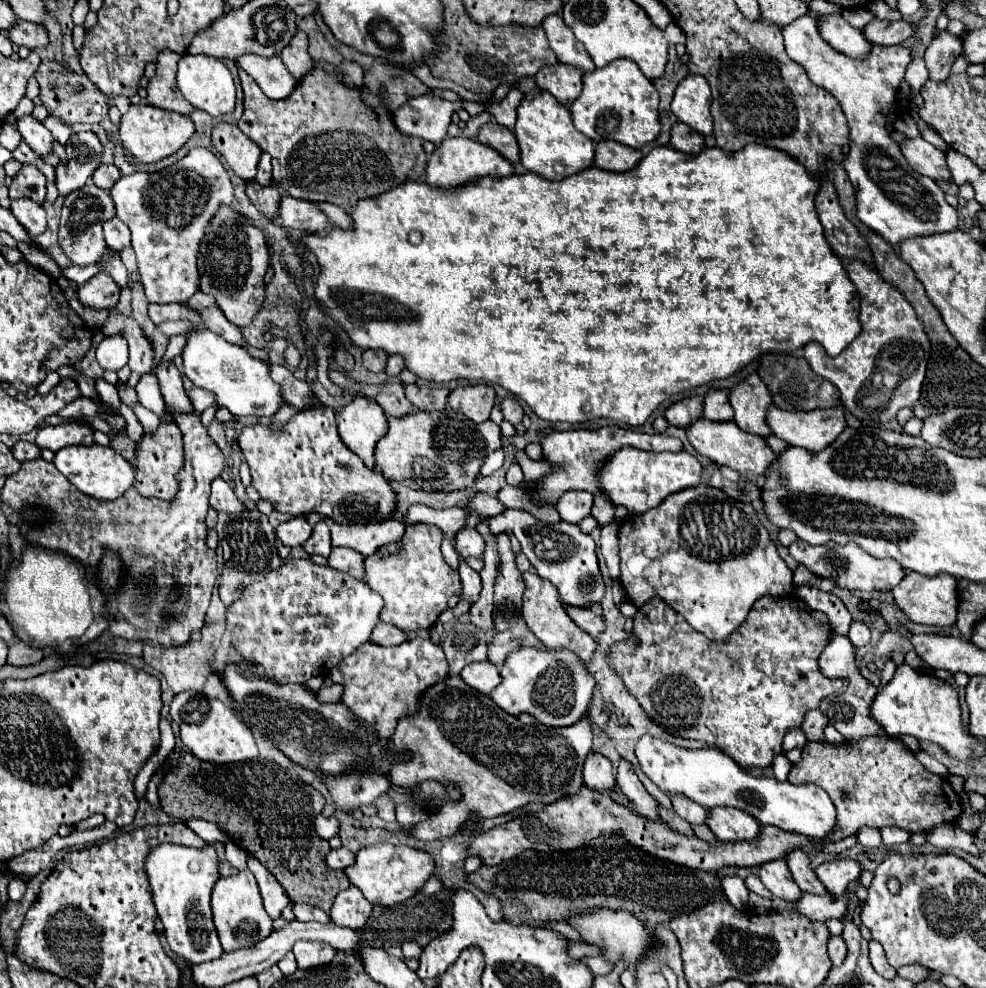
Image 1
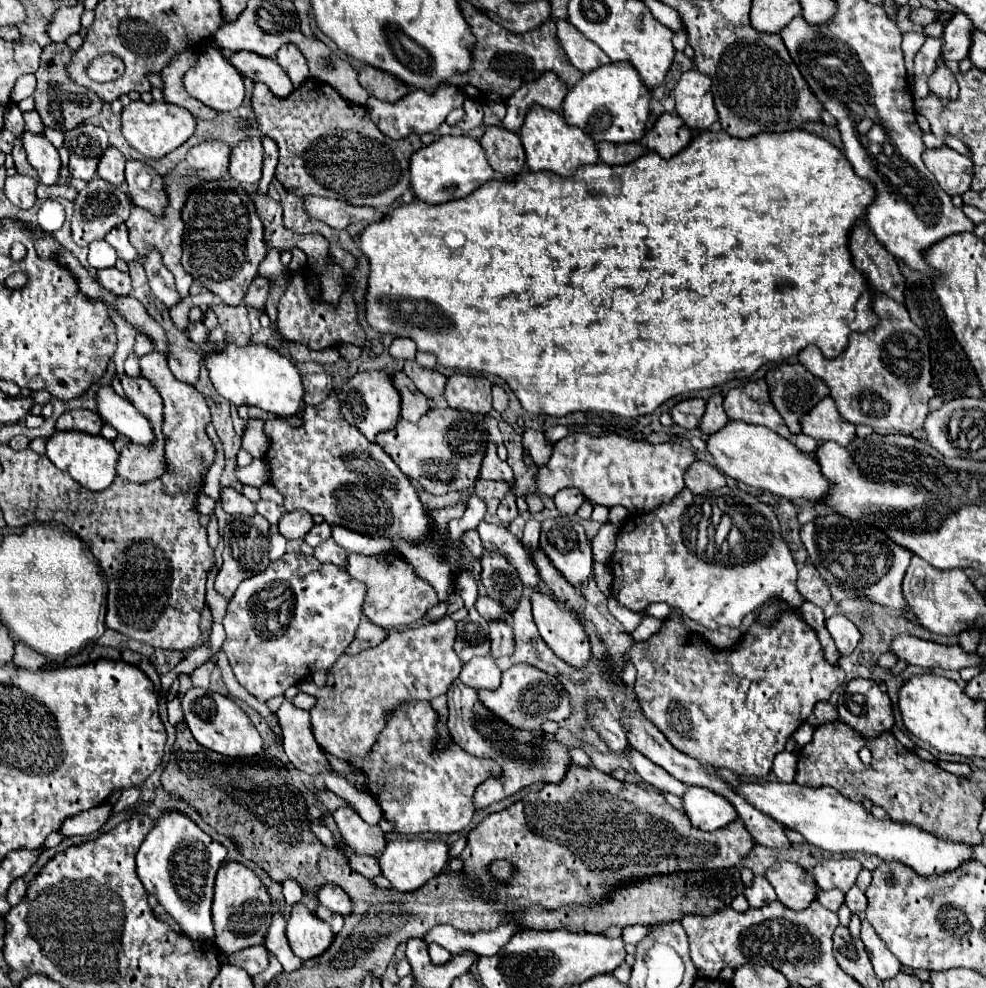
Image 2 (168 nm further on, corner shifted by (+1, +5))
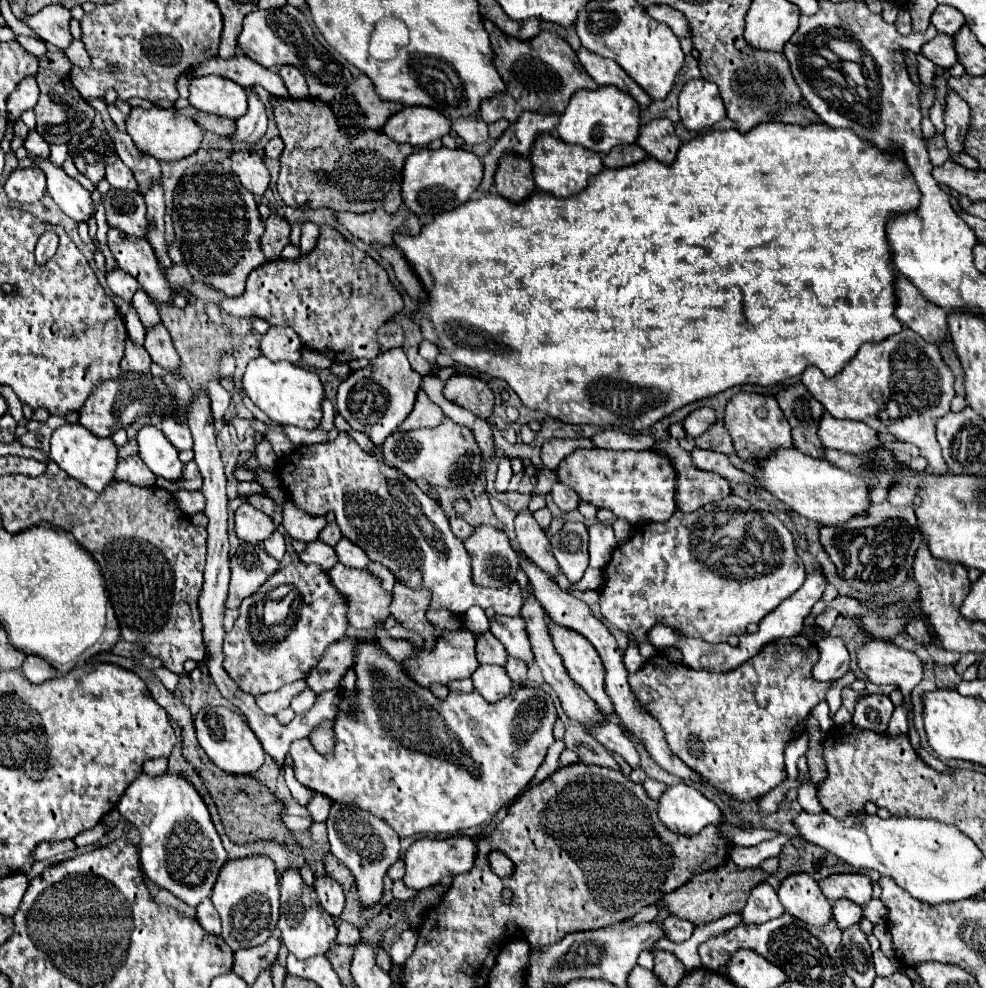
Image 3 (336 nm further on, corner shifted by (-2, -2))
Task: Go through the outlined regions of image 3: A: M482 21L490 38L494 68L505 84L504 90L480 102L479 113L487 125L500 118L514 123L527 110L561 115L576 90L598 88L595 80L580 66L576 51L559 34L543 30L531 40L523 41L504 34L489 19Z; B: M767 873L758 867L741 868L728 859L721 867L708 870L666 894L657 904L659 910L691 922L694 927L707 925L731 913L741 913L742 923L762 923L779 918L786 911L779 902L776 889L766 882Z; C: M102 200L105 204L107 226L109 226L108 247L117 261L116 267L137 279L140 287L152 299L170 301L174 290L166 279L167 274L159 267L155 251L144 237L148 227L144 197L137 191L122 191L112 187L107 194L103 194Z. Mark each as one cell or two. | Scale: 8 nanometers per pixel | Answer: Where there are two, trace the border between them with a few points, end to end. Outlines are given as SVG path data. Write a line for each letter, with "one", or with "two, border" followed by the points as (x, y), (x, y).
A: one
B: two, border (765, 881), (757, 883), (749, 891), (746, 902), (740, 912)
C: two, border (109, 230), (118, 230), (131, 237), (143, 237)

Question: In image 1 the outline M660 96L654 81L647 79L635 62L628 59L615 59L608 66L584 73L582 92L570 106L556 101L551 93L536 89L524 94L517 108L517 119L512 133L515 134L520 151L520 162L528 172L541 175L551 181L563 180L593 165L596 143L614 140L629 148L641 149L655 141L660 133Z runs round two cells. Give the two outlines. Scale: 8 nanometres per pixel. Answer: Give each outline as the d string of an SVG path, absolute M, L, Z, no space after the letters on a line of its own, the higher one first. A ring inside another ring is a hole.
M615 59L606 67L584 73L581 95L569 107L575 129L593 143L614 140L641 149L654 142L660 133L659 103L654 81L647 79L632 60Z
M537 88L524 94L516 113L512 133L519 145L520 162L528 172L539 174L547 180L558 181L593 165L596 143L575 129L570 107L556 101L551 93Z

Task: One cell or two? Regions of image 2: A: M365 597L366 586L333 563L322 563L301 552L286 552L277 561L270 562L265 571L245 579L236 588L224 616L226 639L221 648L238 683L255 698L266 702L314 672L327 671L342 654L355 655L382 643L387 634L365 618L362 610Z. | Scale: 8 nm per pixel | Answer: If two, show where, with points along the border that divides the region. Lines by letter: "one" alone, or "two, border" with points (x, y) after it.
A: two, border (364, 618), (358, 623), (353, 639), (344, 650), (345, 653)

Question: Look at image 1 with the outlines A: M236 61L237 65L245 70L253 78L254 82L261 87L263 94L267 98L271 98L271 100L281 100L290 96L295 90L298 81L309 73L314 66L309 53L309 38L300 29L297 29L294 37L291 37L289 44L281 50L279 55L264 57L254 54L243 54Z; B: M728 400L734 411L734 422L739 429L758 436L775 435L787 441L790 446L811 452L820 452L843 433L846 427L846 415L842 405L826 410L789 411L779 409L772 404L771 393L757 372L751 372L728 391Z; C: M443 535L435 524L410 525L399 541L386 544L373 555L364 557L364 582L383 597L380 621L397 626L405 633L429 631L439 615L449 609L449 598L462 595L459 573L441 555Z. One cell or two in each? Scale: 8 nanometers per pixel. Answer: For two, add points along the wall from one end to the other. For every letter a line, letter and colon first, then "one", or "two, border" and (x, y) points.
A: two, border (278, 55), (288, 72), (297, 81)
B: two, border (771, 402), (766, 407), (765, 424), (772, 434)
C: one

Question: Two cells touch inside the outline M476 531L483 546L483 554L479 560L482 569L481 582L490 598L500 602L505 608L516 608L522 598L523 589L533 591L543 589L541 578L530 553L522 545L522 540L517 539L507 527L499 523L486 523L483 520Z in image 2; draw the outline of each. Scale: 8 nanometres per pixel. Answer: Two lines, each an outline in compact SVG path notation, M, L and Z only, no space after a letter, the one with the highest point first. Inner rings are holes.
M483 520L476 531L483 548L500 552L516 568L518 577L525 588L533 591L543 589L541 578L530 553L522 545L522 540L517 539L507 527L499 523L486 523Z
M483 548L481 582L490 598L505 608L516 608L525 589L516 568L500 552Z

